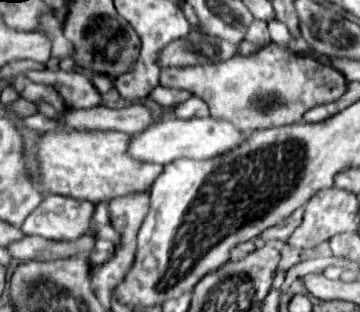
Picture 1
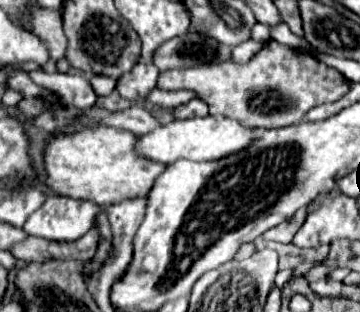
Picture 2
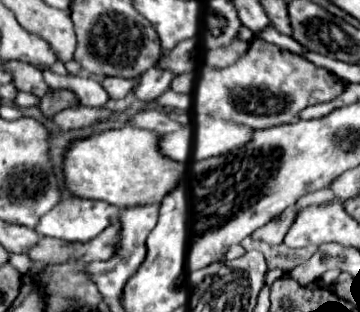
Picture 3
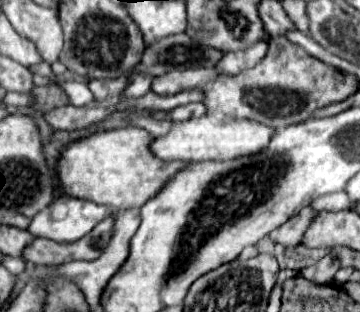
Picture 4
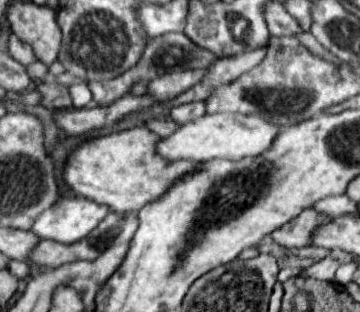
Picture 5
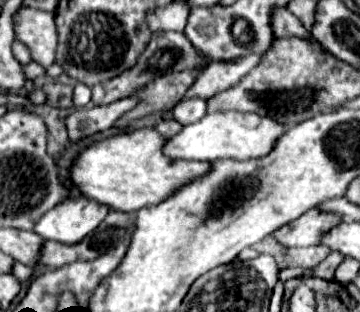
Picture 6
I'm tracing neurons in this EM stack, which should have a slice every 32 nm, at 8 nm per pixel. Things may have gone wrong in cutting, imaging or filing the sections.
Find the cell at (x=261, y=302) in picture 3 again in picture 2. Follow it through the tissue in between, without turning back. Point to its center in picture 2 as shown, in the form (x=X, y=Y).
(x=272, y=311)

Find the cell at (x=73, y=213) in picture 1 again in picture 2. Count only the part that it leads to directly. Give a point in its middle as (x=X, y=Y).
(x=62, y=219)

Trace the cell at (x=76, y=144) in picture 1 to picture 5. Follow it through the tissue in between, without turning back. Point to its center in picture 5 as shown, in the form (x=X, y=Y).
(x=123, y=171)

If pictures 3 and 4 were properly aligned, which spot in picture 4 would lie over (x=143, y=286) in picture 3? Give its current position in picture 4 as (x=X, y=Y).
(x=128, y=286)

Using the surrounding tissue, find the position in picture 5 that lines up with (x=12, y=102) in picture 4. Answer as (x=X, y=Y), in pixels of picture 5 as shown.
(x=12, y=102)

